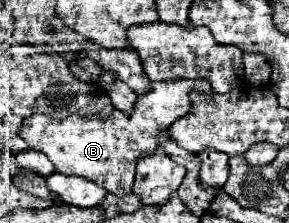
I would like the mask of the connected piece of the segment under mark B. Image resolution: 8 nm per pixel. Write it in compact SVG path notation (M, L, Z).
M174 79L174 81L160 81L154 83L154 87L150 89L150 93L140 95L136 101L136 109L132 111L132 115L120 115L120 111L114 111L114 115L102 119L96 115L88 115L88 117L80 117L80 115L68 115L64 119L50 119L46 115L32 115L26 117L22 121L22 129L20 129L20 137L30 145L30 149L44 153L56 167L56 173L62 175L78 175L84 179L92 179L96 185L104 187L106 191L110 191L112 195L128 195L132 191L132 183L134 183L134 173L136 173L136 163L142 155L146 153L154 153L158 143L156 137L162 129L170 127L170 123L174 123L180 117L186 117L190 113L190 95L192 93L200 93L200 95L212 95L212 87L210 81L206 79Z

